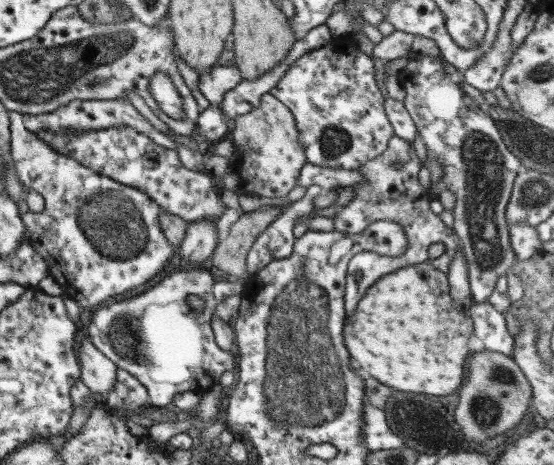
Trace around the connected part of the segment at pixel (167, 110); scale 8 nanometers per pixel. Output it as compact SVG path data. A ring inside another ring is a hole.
M157 70L149 82L147 82L147 90L153 96L153 100L157 102L159 110L163 114L167 114L173 120L185 120L185 104L181 94L177 92L171 76L165 70Z

